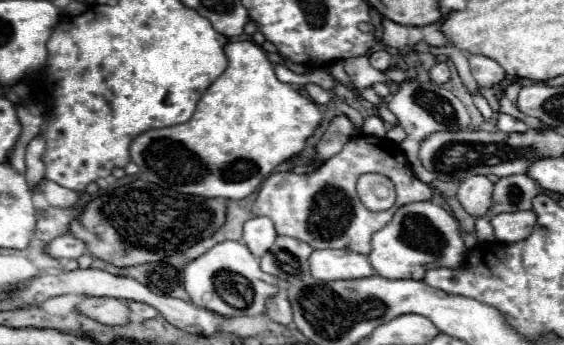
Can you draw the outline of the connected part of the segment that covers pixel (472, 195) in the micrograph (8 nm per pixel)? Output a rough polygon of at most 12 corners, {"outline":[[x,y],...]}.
{"outline":[[485,175],[461,181],[457,199],[469,215],[491,209],[493,183]]}

